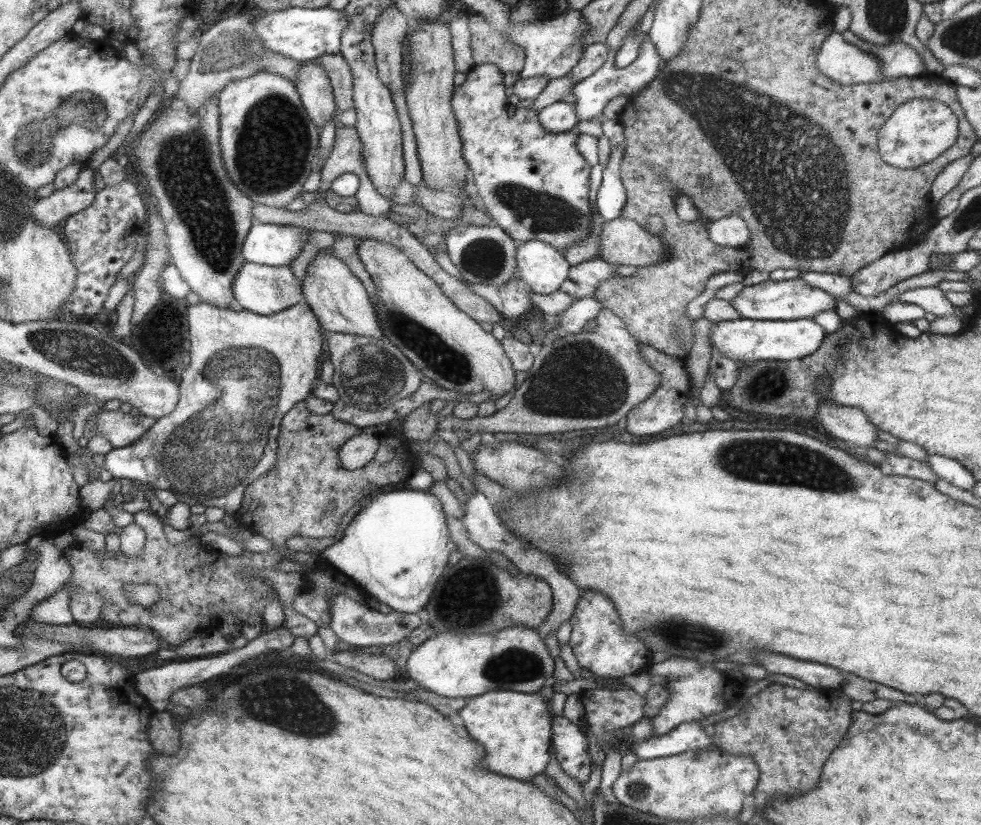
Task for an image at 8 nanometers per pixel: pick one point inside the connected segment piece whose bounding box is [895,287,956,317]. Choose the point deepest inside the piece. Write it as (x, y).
(932, 300)

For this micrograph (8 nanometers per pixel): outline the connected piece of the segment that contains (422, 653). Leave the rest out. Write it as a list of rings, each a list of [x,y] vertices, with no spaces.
[[[506,627],[488,634],[438,634],[424,641],[407,659],[412,684],[446,698],[477,697],[492,691],[538,693],[554,674],[554,660],[537,629]]]

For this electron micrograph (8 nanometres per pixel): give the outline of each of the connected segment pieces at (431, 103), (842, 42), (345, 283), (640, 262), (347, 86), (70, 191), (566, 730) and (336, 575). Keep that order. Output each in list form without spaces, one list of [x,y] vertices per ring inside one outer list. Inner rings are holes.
[[[446,9],[436,19],[418,19],[418,26],[408,30],[410,65],[408,85],[404,85],[408,114],[417,140],[417,155],[423,181],[432,190],[458,188],[466,184],[469,163],[466,162],[460,123],[453,111],[454,56],[453,35],[446,21]]]
[[[834,30],[822,45],[817,66],[834,82],[856,85],[882,81],[879,63],[876,56],[850,44]]]
[[[324,250],[318,252],[306,271],[302,286],[304,302],[316,312],[318,318],[322,320],[322,328],[327,332],[386,340],[381,330],[381,323],[378,322],[373,300],[362,282],[333,253]]]
[[[630,219],[599,222],[596,231],[600,232],[598,256],[612,265],[648,267],[666,256],[664,243]]]
[[[324,54],[316,59],[329,76],[336,96],[336,113],[339,115],[355,108],[353,101],[353,74],[349,62],[340,54]]]
[[[86,165],[76,185],[57,189],[54,195],[39,199],[33,208],[38,223],[56,230],[74,214],[90,208],[99,193],[96,192],[97,171]]]
[[[565,715],[555,716],[553,722],[554,756],[564,773],[584,786],[590,779],[593,764],[588,751],[587,735]]]
[[[330,563],[316,564],[313,569],[304,566],[304,587],[292,602],[292,608],[310,618],[316,626],[332,626],[330,598],[334,594],[344,594],[358,604],[368,605],[372,600],[350,577],[335,569]]]

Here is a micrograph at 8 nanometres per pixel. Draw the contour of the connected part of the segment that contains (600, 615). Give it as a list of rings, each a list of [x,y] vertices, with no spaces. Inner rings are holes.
[[[592,590],[583,591],[569,621],[572,623],[569,644],[580,668],[587,668],[601,677],[618,678],[646,672],[653,664],[652,652],[644,646],[644,642],[625,631],[614,602],[608,596]]]

